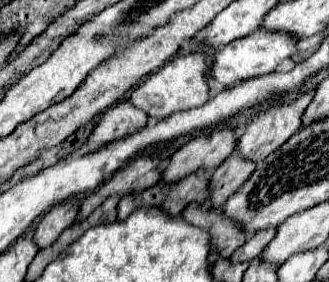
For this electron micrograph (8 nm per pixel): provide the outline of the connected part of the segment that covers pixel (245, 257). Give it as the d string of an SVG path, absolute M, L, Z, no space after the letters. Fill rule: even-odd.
M262 229L258 233L254 233L240 249L236 249L236 253L230 259L240 263L240 261L252 261L254 257L260 257L260 253L274 239L274 235L276 235L276 229L266 229L266 231Z

